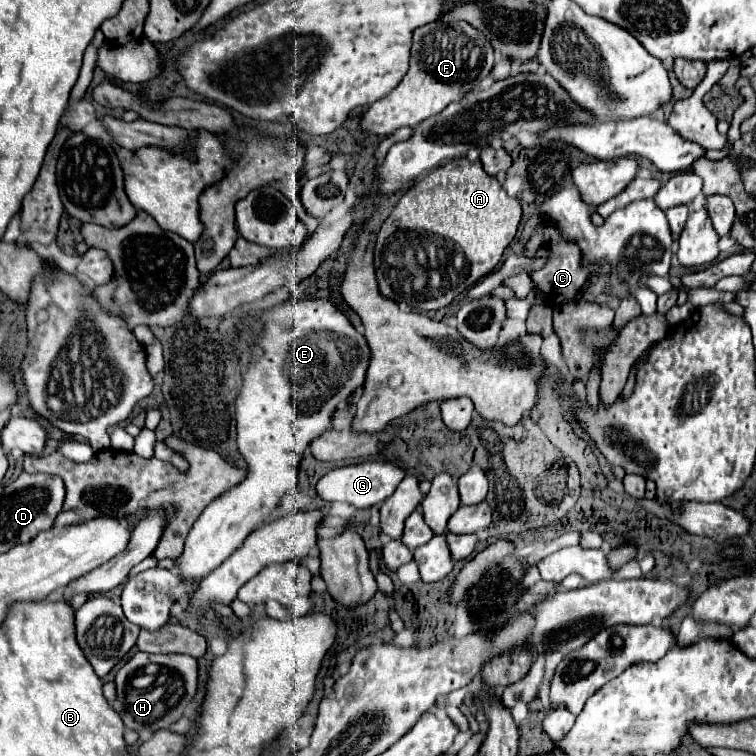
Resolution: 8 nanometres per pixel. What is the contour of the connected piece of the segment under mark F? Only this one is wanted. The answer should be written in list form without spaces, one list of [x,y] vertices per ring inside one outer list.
[[[429,22],[413,32],[409,70],[399,86],[383,100],[371,104],[361,116],[361,128],[375,136],[389,136],[403,126],[417,126],[419,122],[435,116],[451,102],[461,100],[477,82],[491,70],[493,46],[487,38],[467,22]]]

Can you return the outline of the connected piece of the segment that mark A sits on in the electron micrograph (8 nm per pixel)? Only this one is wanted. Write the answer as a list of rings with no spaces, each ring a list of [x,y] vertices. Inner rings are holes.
[[[485,148],[481,162],[453,158],[419,178],[399,198],[375,242],[375,254],[383,254],[381,266],[377,266],[383,296],[415,312],[439,310],[495,270],[521,220],[519,200],[507,196],[495,178],[497,172],[509,170],[509,166],[507,150]],[[413,258],[417,270],[411,272],[409,260],[413,262]]]

